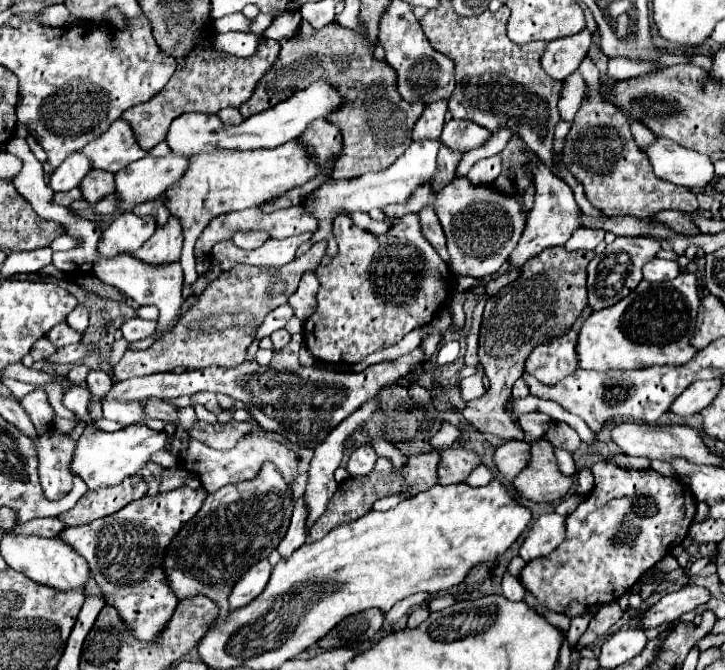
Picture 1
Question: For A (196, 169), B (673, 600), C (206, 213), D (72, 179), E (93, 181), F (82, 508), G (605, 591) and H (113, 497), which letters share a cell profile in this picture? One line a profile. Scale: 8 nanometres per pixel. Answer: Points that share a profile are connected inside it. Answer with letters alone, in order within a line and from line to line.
A C
B
D
E
F H
G

